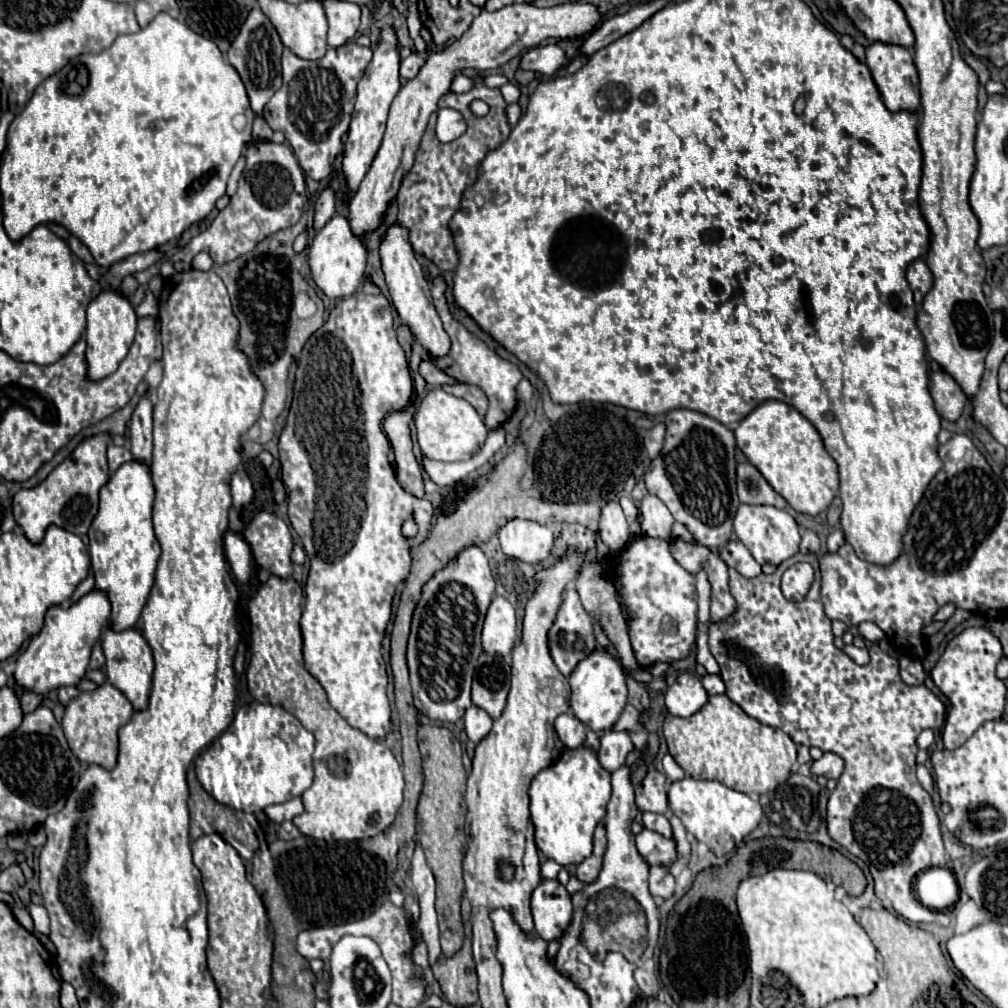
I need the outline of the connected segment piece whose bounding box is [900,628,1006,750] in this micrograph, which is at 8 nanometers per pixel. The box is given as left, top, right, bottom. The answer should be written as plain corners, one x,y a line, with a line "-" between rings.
966,628
958,636
954,636
930,672
924,670
918,658
908,656
900,658
902,682
906,682
908,686
920,686
924,684
926,676
930,676
948,700
948,714
942,734
944,748
956,750
974,734
974,730
982,722
1002,718
1006,704
1006,684
996,676
996,664
1000,658
1002,658
1002,646
998,638
986,628

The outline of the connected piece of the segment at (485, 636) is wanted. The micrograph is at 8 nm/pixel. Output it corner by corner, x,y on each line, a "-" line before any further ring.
494,596
482,628
482,646
488,654
508,656
516,638
516,612
504,596

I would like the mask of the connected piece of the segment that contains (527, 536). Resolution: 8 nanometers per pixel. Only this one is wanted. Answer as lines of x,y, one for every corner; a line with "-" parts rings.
510,520
498,532
502,552
508,558
526,562
526,564
542,564
554,548
554,534
548,526
530,522
530,520

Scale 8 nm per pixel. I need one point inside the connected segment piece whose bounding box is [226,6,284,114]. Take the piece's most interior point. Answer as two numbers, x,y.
256,51

